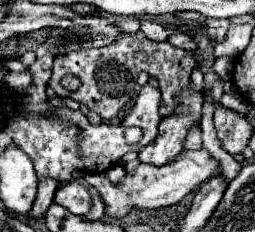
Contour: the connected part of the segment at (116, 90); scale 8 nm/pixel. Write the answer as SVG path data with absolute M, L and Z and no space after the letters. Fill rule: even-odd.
M142 31L138 33L122 33L118 37L118 41L112 41L106 47L100 49L80 49L80 51L72 51L66 55L58 55L54 59L54 69L52 69L52 77L50 77L50 87L54 89L56 95L60 97L70 97L78 103L88 105L92 111L96 111L104 121L108 121L110 117L118 115L120 107L130 101L130 91L136 87L136 77L140 71L146 71L148 75L152 75L154 79L158 79L160 83L160 93L162 93L162 103L160 103L160 115L170 115L176 101L174 95L188 85L190 81L190 73L196 65L196 59L192 55L192 51L180 49L170 45L168 41L152 41L148 39ZM74 75L80 79L80 89L78 91L68 91L66 87L62 87L62 79Z

